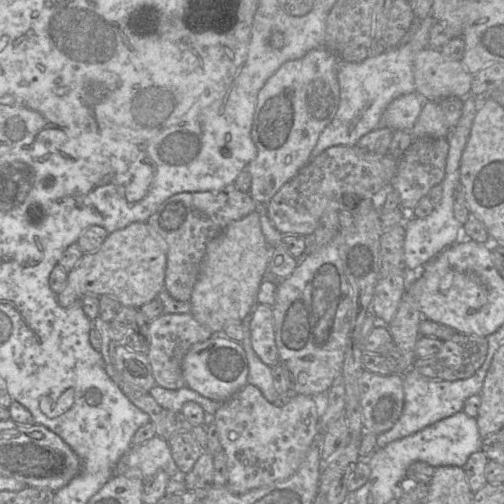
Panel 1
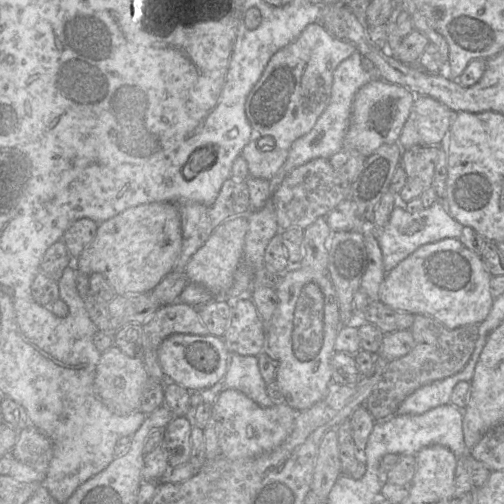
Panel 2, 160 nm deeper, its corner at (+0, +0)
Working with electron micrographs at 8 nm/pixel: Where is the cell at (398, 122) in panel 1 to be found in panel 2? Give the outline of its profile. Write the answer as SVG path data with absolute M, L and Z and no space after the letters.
M380 78L362 86L353 100L343 148L355 150L366 157L384 144L397 142L414 99L415 94L407 88Z

